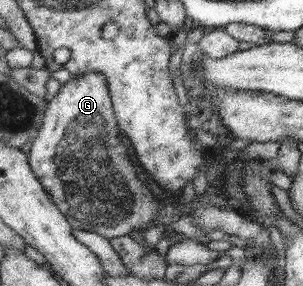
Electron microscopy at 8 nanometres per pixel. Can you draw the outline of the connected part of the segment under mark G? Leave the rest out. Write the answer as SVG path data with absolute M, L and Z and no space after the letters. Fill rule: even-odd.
M99 72L70 76L58 96L50 97L48 103L44 125L28 157L35 176L65 214L69 225L107 240L145 229L157 210L163 208L149 191L149 185L137 177L138 164L133 165L133 157L125 149L125 137L117 128L105 76Z

